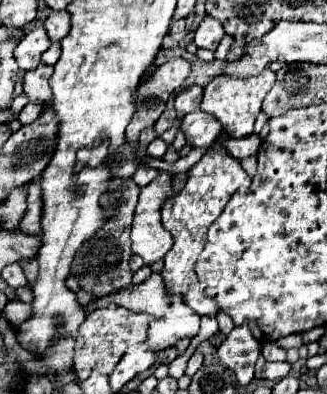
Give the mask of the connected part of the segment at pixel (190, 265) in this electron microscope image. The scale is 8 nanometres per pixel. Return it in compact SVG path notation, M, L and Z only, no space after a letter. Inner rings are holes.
M216 141L212 143L212 147L208 147L202 159L188 171L184 189L178 195L170 197L162 207L162 225L174 237L174 245L164 257L164 269L162 269L164 285L168 293L180 293L184 297L184 303L190 309L194 309L198 315L214 315L218 311L216 303L212 299L206 299L200 293L198 277L194 271L198 255L202 253L206 243L206 231L222 213L232 193L238 191L240 187L248 187L248 183L250 183L250 177L242 169L240 161L226 151L224 143Z

